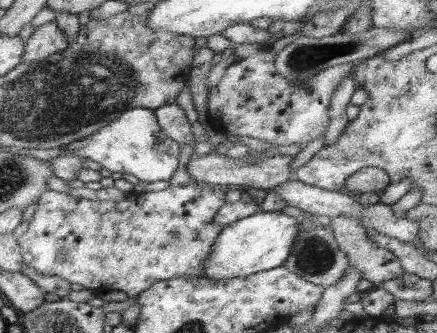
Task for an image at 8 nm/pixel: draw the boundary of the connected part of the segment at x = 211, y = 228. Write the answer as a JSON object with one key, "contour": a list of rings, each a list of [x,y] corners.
{"contour":[[[193,178],[189,183],[170,185],[159,191],[133,191],[120,201],[74,198],[65,192],[47,189],[38,199],[37,210],[29,219],[29,228],[18,238],[23,263],[43,275],[56,275],[87,289],[98,292],[111,289],[125,291],[129,298],[139,296],[158,281],[181,276],[205,276],[204,259],[210,255],[212,245],[223,227],[214,223],[214,217],[226,203],[224,191],[227,190],[227,186]]]}

